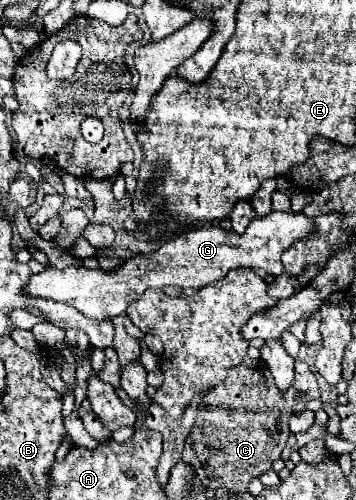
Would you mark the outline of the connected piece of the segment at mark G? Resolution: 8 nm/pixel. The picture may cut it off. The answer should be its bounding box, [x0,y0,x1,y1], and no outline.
[27,211,317,319]

